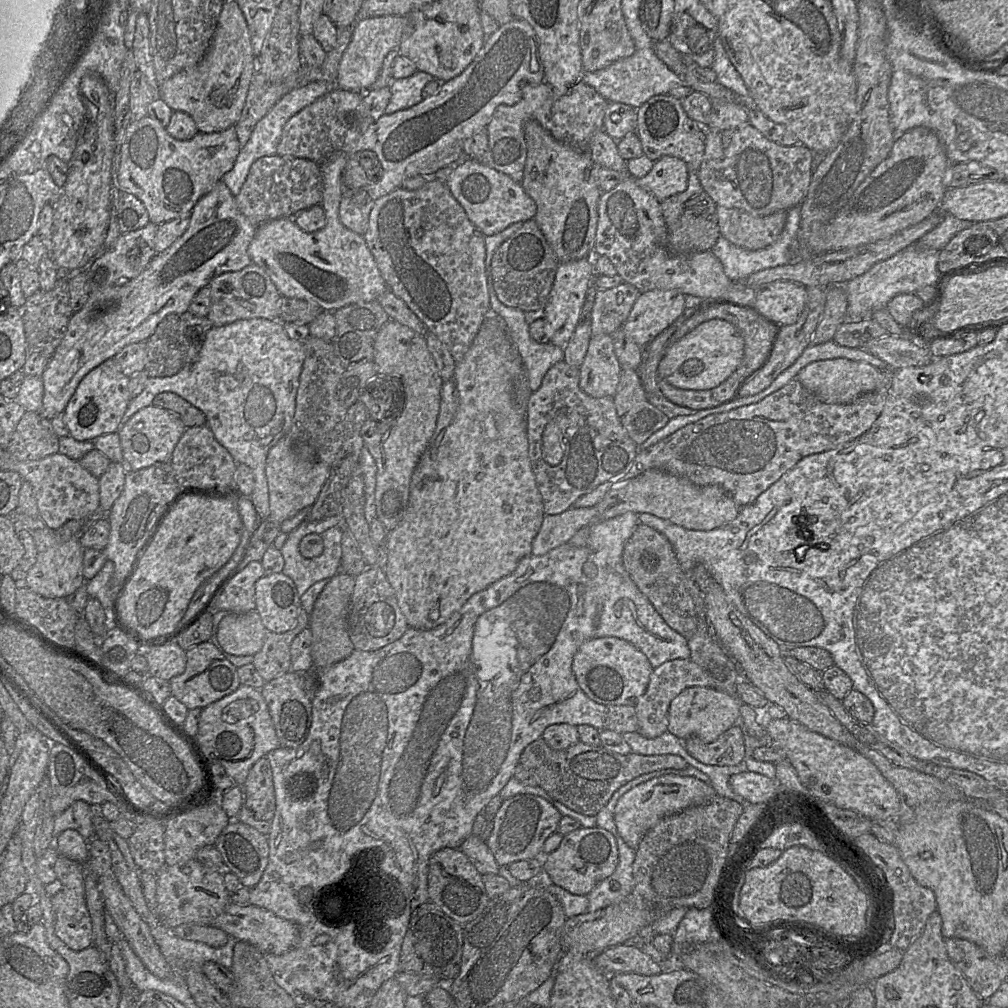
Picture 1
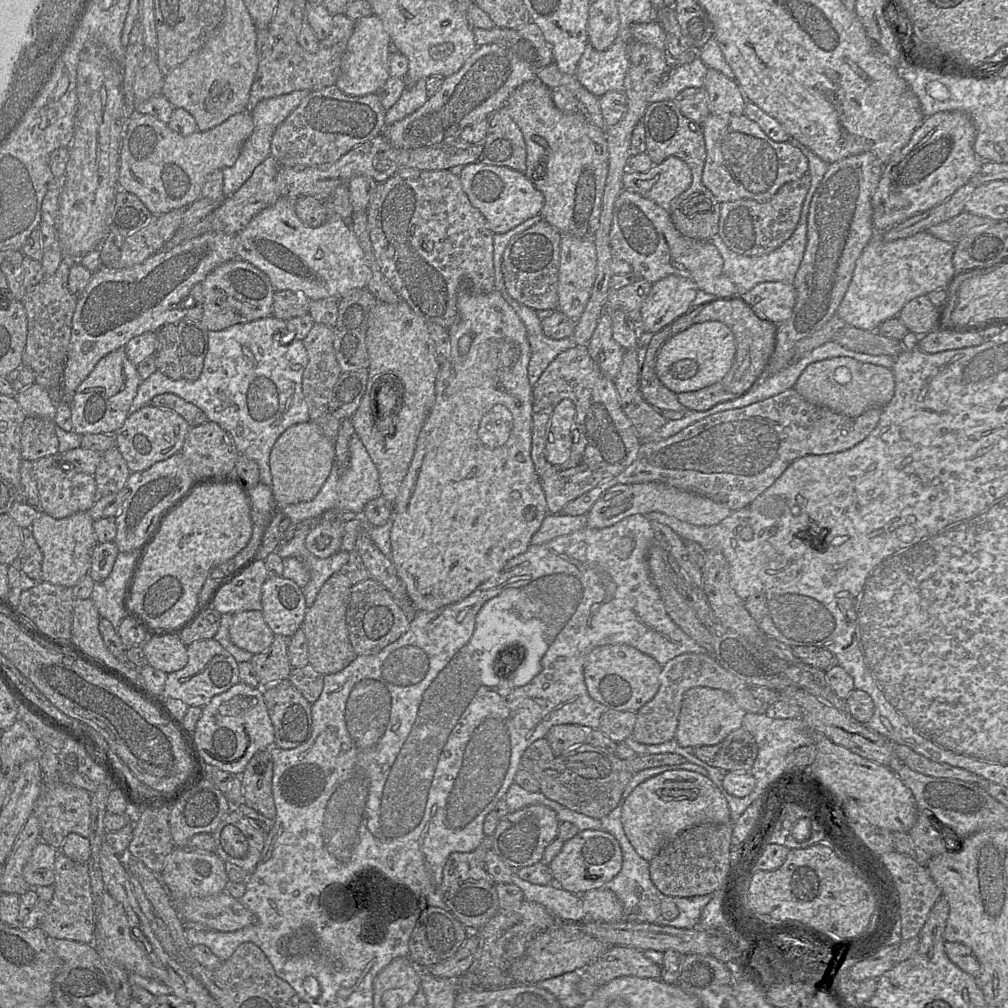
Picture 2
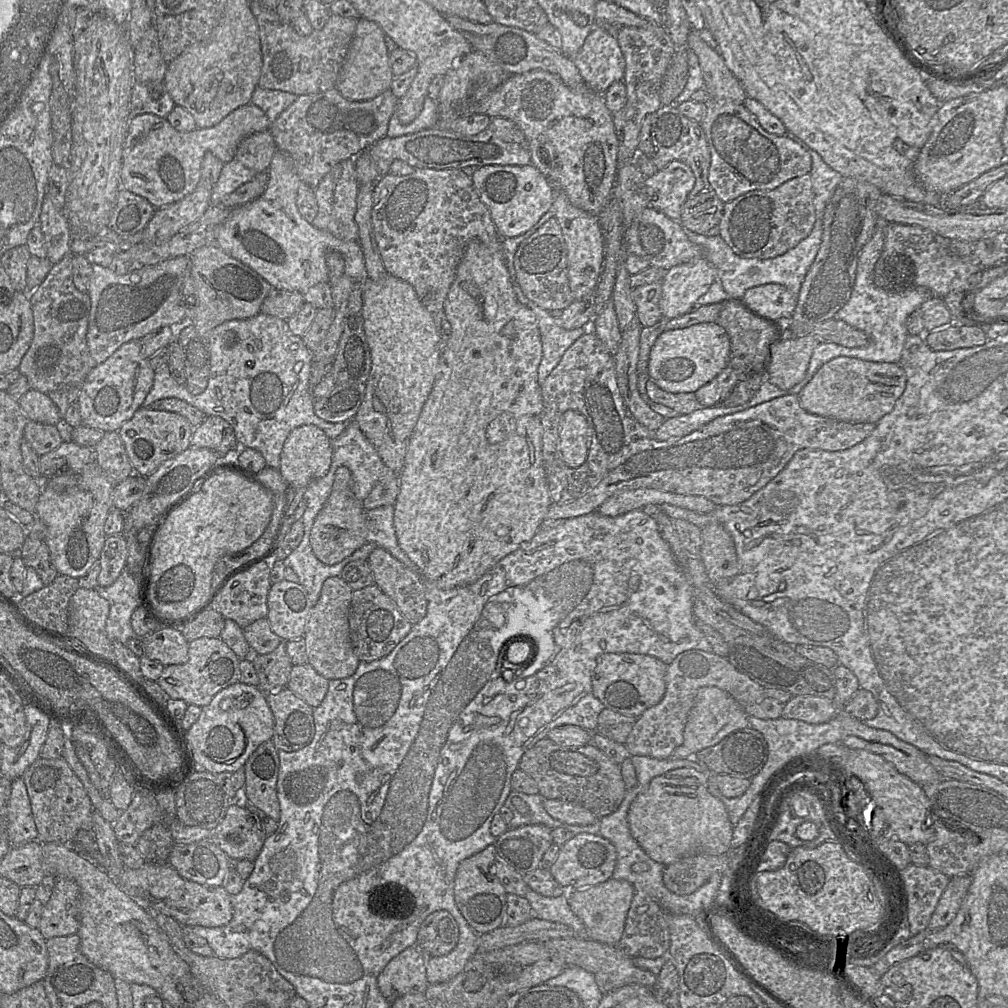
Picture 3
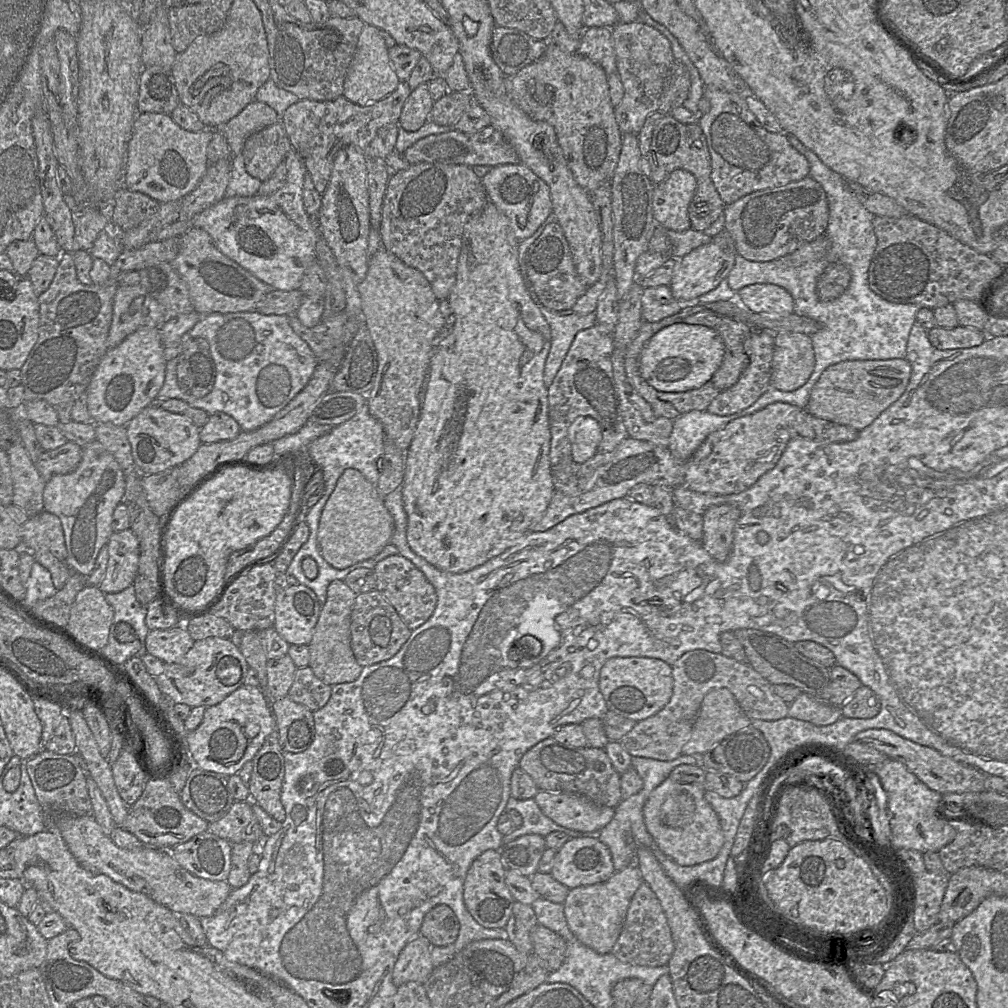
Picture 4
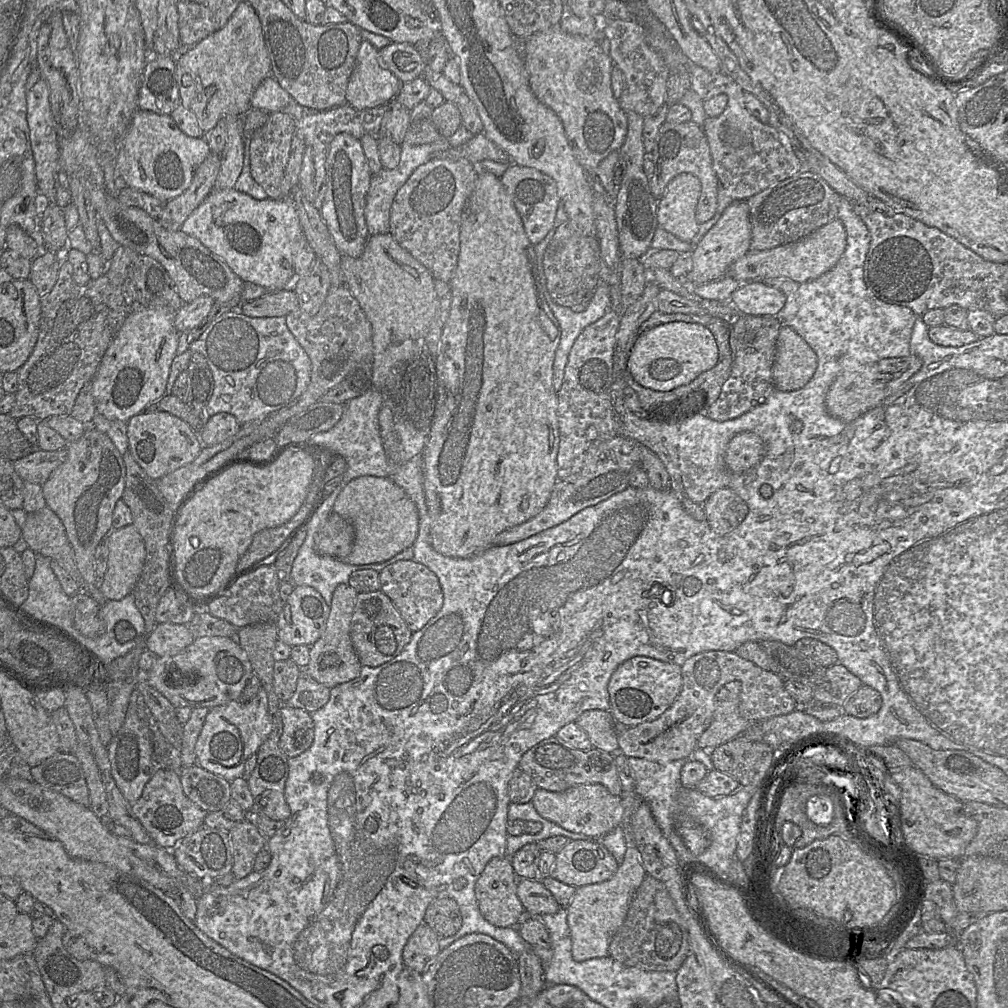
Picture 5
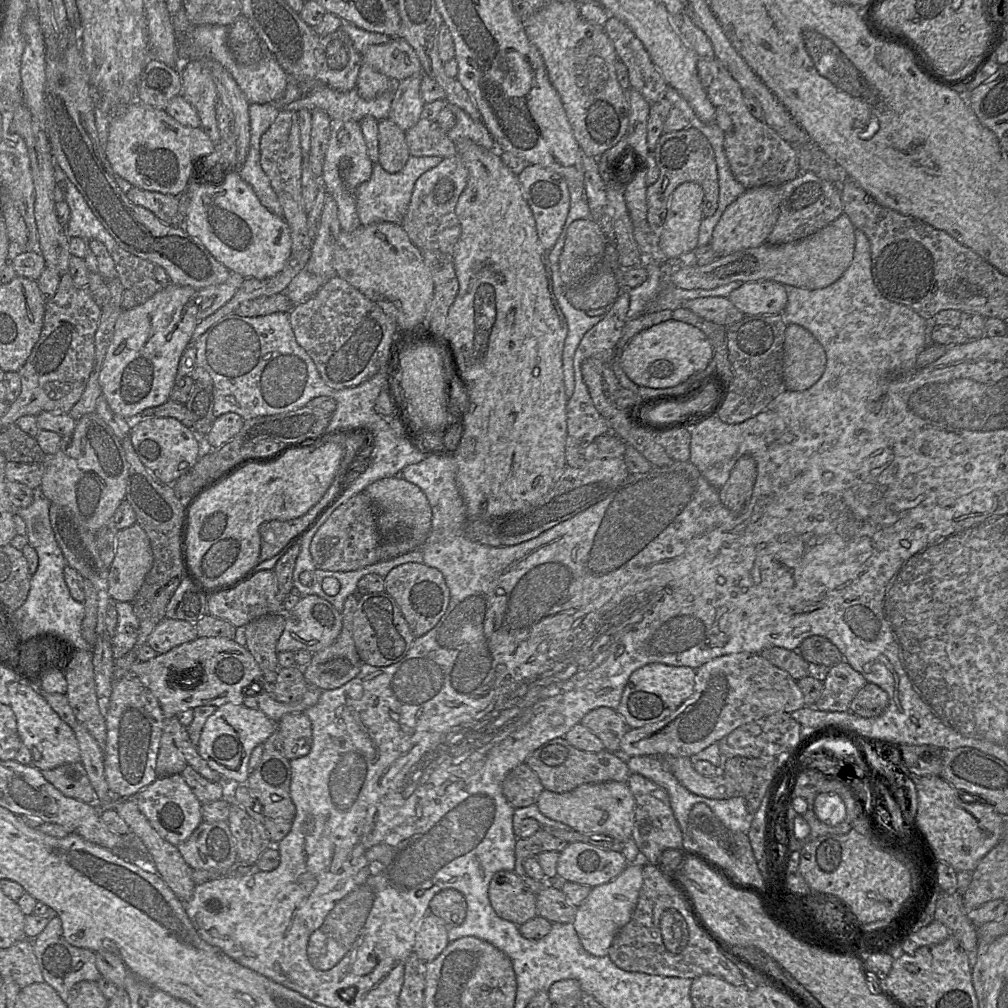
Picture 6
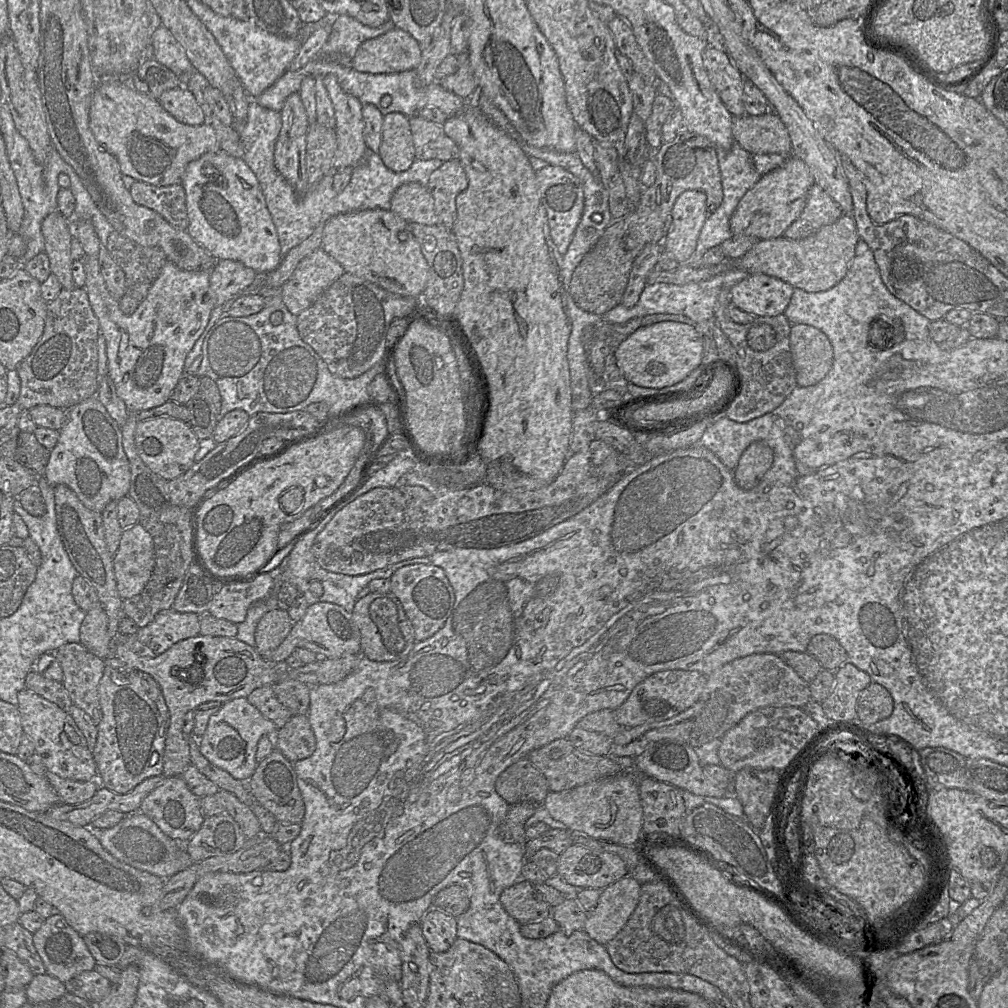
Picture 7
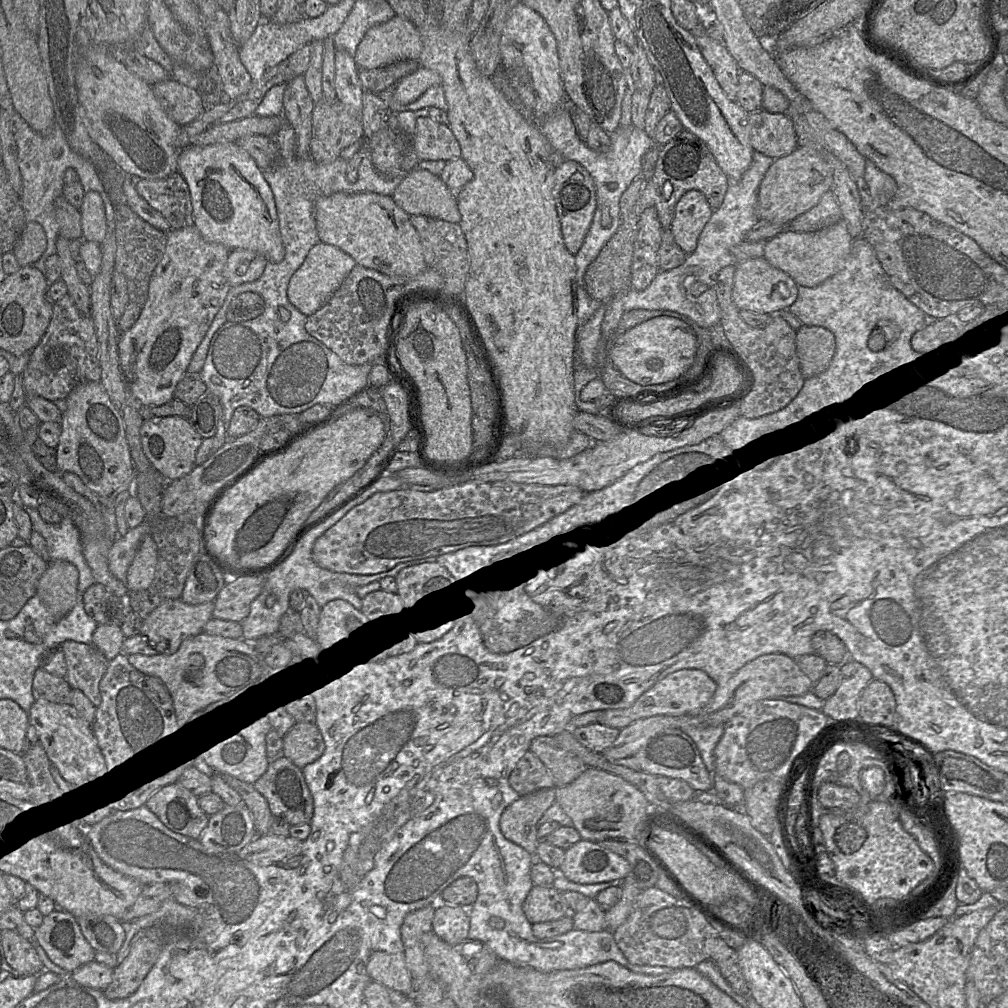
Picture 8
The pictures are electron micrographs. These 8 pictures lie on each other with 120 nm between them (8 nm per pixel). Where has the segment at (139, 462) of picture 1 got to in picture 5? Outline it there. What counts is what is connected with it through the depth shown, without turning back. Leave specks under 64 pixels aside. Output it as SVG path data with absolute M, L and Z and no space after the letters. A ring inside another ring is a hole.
M145 409L127 421L129 450L135 461L153 480L192 462L203 444L198 433L184 420L165 411Z

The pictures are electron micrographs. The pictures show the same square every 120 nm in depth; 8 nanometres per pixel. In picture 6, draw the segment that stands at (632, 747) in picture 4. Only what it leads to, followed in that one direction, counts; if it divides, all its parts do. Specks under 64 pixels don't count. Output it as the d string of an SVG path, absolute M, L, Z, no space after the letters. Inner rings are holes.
M739 652L722 655L695 670L692 695L665 719L629 729L620 750L628 756L673 755L691 757L741 725L778 712L792 713L805 706L797 681L760 654Z

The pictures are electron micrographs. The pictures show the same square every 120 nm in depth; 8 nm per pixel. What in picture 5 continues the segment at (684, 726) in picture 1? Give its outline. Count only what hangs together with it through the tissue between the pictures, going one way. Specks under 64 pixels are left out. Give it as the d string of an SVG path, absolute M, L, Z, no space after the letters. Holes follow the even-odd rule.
M731 681L717 692L713 719L698 739L697 748L716 748L748 729L751 723L739 710L740 690L741 683Z

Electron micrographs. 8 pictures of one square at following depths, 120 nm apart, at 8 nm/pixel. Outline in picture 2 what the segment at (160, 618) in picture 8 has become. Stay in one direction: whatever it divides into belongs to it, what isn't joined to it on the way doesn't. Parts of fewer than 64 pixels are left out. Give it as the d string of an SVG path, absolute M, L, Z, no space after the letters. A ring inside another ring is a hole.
M151 636L142 647L148 665L167 674L183 669L188 663L187 646L179 636Z

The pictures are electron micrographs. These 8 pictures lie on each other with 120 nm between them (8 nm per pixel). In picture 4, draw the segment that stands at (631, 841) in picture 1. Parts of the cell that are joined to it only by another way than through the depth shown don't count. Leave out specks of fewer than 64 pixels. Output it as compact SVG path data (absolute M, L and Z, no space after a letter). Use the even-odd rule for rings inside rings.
M680 765L656 787L647 799L643 816L647 831L657 847L677 864L693 866L713 860L724 844L720 819L705 799L706 770Z

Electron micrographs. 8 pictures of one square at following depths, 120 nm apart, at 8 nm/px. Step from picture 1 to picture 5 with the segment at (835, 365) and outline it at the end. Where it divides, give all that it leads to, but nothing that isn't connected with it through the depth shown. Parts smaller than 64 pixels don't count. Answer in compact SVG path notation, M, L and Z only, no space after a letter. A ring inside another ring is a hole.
M915 355L883 359L840 374L830 386L825 405L828 413L843 422L853 422L874 409L916 374L922 361Z

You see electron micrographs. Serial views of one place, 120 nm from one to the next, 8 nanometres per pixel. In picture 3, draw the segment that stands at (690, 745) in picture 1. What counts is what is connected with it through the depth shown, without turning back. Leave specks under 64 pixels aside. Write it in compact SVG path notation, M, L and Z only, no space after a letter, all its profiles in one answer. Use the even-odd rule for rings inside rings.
M750 727L735 731L718 744L707 747L697 753L698 759L704 762L710 771L744 779L753 778L766 763L767 756L768 746L764 736Z

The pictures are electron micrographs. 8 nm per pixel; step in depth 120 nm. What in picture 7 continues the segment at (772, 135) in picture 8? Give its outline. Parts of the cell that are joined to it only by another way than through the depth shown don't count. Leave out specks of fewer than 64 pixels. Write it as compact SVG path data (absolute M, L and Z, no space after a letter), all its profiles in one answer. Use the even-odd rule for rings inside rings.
M767 111L762 115L745 114L732 119L732 135L734 141L744 150L754 154L790 154L791 138L785 124L775 112Z

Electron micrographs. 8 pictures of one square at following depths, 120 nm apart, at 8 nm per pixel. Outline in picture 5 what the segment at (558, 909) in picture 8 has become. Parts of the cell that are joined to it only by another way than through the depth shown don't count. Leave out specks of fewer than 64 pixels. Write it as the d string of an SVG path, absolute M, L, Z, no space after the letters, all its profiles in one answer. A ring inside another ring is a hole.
M493 857L475 884L475 896L481 915L498 927L518 927L525 909L517 895L518 876L510 858Z

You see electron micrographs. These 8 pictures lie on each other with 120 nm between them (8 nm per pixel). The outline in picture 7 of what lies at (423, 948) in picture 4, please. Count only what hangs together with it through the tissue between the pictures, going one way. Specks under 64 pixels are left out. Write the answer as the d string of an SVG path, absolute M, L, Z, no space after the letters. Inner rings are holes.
M431 907L420 924L431 952L446 952L457 939L457 918L440 909Z

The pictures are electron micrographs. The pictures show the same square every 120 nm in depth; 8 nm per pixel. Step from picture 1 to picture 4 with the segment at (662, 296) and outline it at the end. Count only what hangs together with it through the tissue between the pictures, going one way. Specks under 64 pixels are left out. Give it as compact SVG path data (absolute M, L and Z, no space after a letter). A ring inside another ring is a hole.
M726 229L714 236L711 242L697 247L682 258L677 258L674 273L669 285L675 299L683 302L696 301L698 298L715 289L726 279L735 264L736 247Z

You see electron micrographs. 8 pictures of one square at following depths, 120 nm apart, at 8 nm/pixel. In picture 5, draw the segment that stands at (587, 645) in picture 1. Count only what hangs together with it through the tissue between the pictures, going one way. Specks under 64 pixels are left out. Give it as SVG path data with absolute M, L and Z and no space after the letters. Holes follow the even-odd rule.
M635 656L620 664L610 677L607 690L615 722L636 726L658 718L675 701L682 688L681 666L647 656Z

